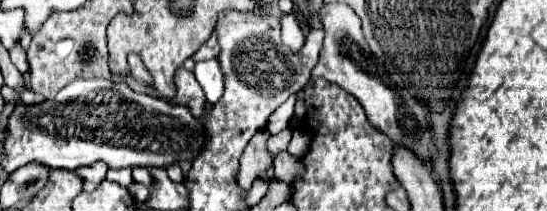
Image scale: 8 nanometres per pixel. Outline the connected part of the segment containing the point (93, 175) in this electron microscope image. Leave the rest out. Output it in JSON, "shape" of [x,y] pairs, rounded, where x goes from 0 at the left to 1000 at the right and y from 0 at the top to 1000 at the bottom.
{"shape":[[[179,763],[179,773],[157,782],[157,791],[143,791],[135,820],[139,820],[139,829],[150,848],[150,858],[154,858],[150,896],[154,896],[154,905],[168,905],[172,886],[179,886],[179,867],[183,867],[183,858],[190,858],[194,810],[197,810],[194,773]]]}

